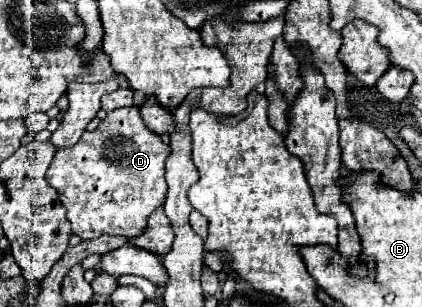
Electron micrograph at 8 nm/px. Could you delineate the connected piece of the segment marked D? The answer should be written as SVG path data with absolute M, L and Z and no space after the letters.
M125 106L109 112L97 130L85 134L91 134L91 142L79 140L71 148L59 148L47 170L47 182L59 192L59 200L65 206L73 226L73 234L81 236L83 240L93 240L103 234L125 238L139 236L143 226L147 226L147 216L165 200L165 160L171 152L169 146L161 140L161 136L147 130L137 106Z

